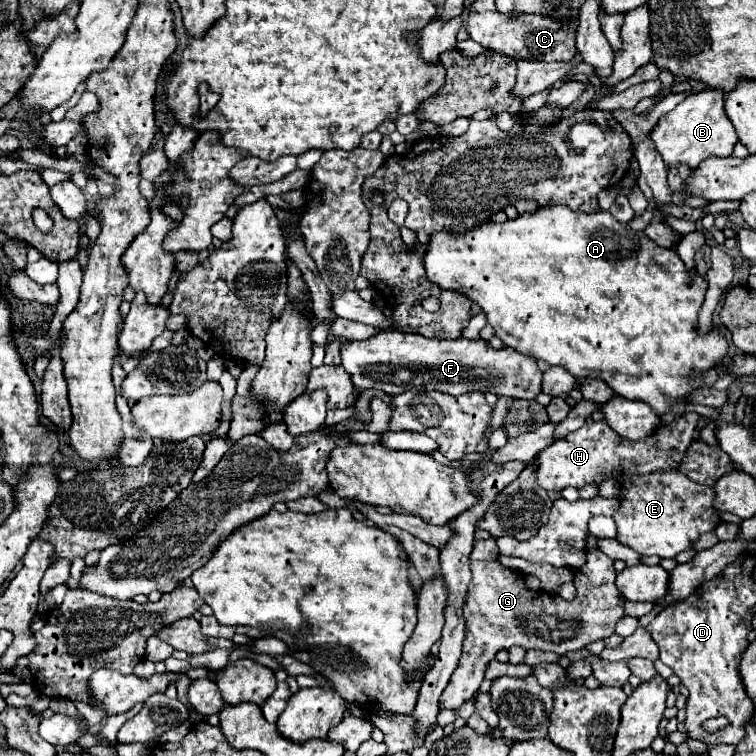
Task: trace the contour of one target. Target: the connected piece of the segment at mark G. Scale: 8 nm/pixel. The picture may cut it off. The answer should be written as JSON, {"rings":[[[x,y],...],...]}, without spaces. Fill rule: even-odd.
{"rings":[[[598,549],[588,551],[586,565],[575,572],[574,601],[564,601],[562,597],[548,595],[544,591],[530,591],[524,585],[524,577],[520,573],[502,567],[498,561],[470,561],[470,569],[472,581],[464,601],[464,651],[460,665],[452,673],[452,679],[440,697],[440,709],[456,709],[478,691],[486,667],[494,659],[496,651],[520,645],[524,649],[542,649],[566,655],[568,651],[576,651],[584,645],[612,635],[616,621],[624,617],[624,601],[620,599],[620,593],[614,585],[614,561]],[[550,599],[556,605],[556,611],[546,609]],[[552,615],[560,619],[540,619]]]}

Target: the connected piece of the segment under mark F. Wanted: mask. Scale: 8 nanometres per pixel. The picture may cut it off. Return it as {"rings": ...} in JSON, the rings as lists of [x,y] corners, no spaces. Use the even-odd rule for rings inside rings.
{"rings":[[[388,329],[378,331],[364,341],[346,341],[340,345],[340,355],[342,367],[352,377],[356,389],[380,389],[388,395],[404,393],[406,389],[442,391],[450,395],[462,395],[468,391],[492,391],[496,395],[534,401],[542,383],[542,371],[538,369],[536,359],[516,353],[508,347],[492,349],[482,339],[424,339],[418,333]]]}

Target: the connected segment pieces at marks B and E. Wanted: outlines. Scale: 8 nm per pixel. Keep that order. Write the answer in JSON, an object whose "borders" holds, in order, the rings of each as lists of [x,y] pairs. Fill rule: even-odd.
{"borders":[[[[704,89],[690,93],[676,109],[660,117],[650,133],[656,151],[662,155],[666,167],[688,165],[692,171],[708,157],[730,157],[738,141],[730,119],[724,113],[724,93],[720,89]]],[[[668,469],[644,477],[628,479],[620,489],[620,509],[612,515],[618,525],[618,541],[640,555],[676,557],[692,547],[702,533],[720,525],[720,515],[712,507],[714,489],[694,483],[684,473]]]]}

